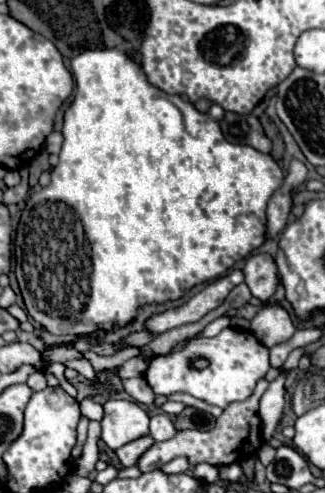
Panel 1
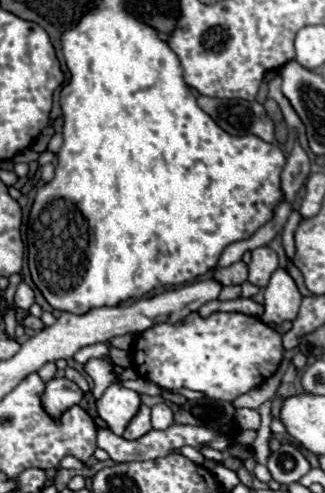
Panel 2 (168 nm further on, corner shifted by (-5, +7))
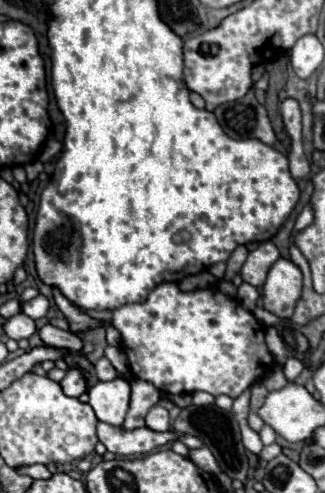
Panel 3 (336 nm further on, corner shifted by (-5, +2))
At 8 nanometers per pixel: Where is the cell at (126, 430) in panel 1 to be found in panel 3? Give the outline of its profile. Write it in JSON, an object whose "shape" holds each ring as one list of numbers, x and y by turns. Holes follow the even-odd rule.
{"shape":[[116,378,112,382,98,382,88,390,88,396,100,422,122,426,130,402,130,384,126,380]]}

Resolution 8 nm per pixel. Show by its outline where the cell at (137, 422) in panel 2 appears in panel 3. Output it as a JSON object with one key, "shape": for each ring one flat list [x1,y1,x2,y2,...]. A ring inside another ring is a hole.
{"shape":[[134,380,132,382,132,396,130,396,130,410,122,424,122,430,136,430,144,426,144,418,148,410,160,402,160,390,154,388,150,382]]}

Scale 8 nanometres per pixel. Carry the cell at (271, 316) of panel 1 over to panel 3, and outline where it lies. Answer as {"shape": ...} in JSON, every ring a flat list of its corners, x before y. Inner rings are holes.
{"shape":[[280,258,268,272,268,280,262,288,264,308,282,320,292,318,296,302,302,294,302,272,292,260]]}

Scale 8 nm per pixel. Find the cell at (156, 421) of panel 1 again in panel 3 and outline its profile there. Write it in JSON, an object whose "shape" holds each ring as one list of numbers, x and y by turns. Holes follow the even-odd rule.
{"shape":[[152,406,150,412,146,414,146,426,150,430,156,432,164,432,170,426,170,418,168,418,168,410,164,406]]}

